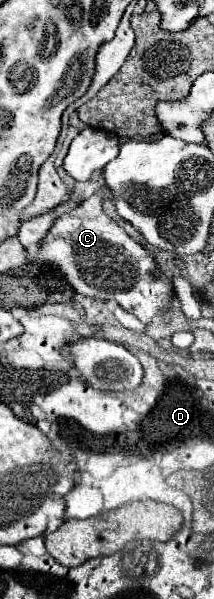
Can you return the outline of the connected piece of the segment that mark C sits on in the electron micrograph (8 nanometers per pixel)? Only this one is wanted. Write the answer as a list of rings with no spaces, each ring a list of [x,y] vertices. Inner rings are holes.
[[[104,185],[90,199],[80,203],[80,207],[58,217],[44,237],[44,263],[62,269],[66,281],[78,293],[92,299],[112,299],[142,323],[150,323],[152,317],[172,309],[172,281],[162,273],[154,257],[102,211],[106,193],[110,193],[110,189]]]

